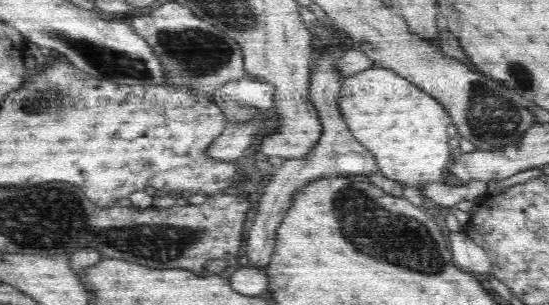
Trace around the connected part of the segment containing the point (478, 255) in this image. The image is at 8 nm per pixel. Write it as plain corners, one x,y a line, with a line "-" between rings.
451,232
448,237
455,265
465,272
476,274
481,279
488,278
492,268
489,254
464,232

